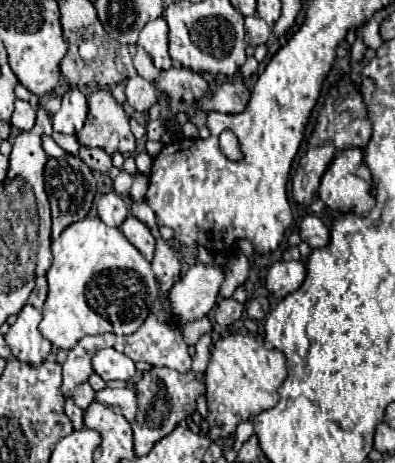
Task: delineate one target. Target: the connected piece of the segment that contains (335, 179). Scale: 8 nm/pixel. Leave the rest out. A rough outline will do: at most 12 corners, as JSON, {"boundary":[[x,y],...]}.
{"boundary":[[361,150],[329,164],[319,198],[339,212],[367,216],[373,176]]}

